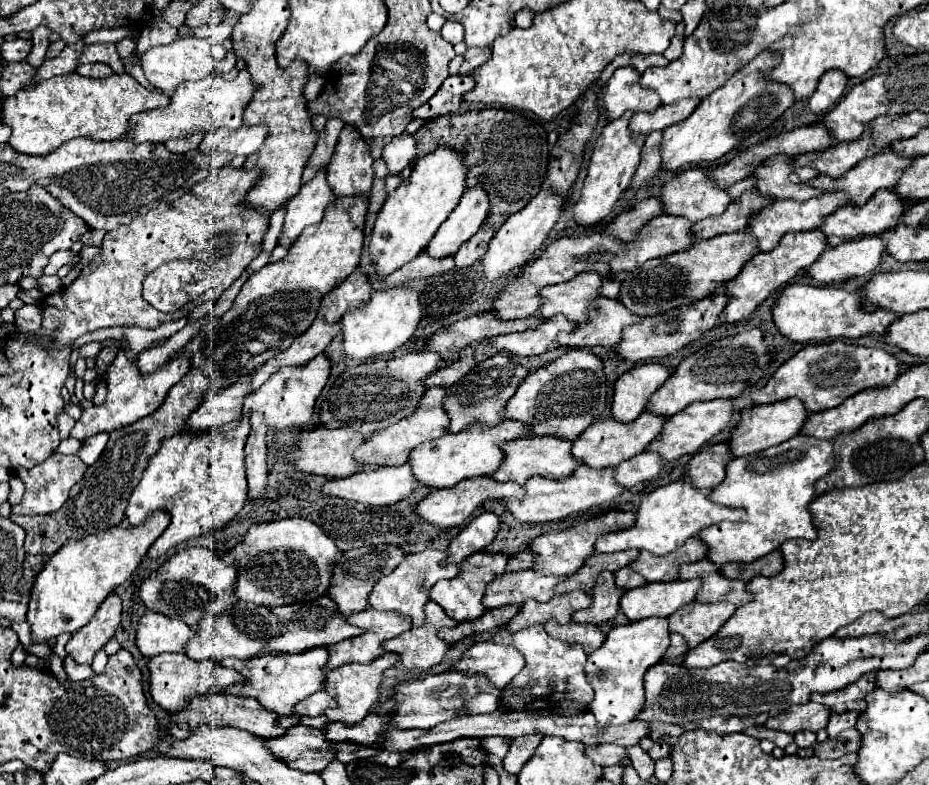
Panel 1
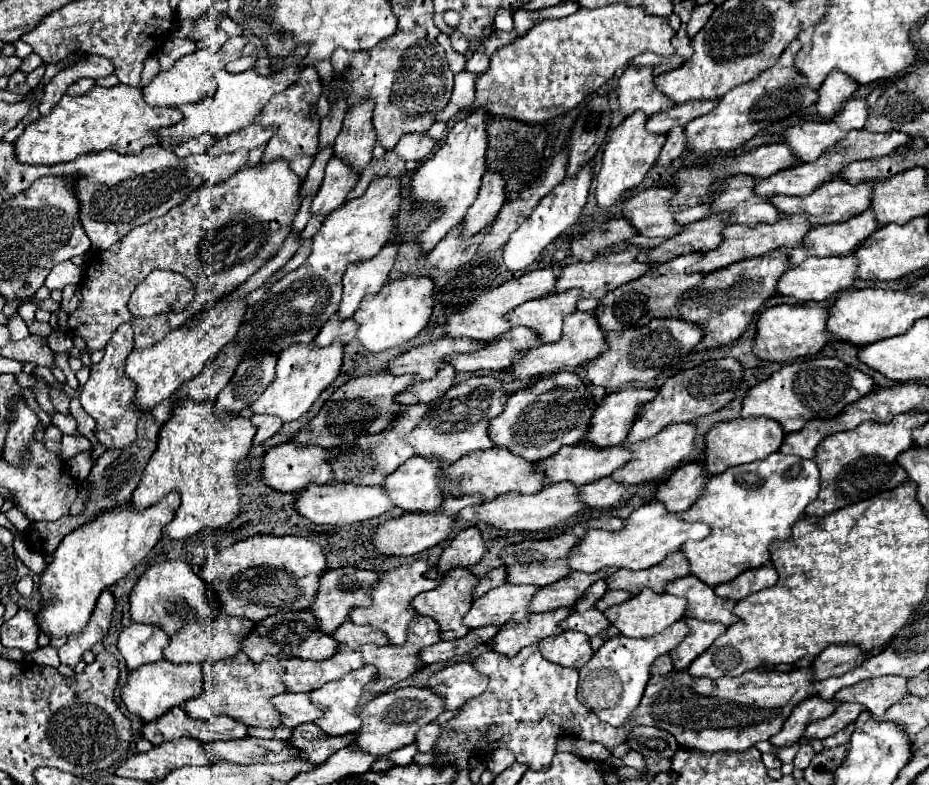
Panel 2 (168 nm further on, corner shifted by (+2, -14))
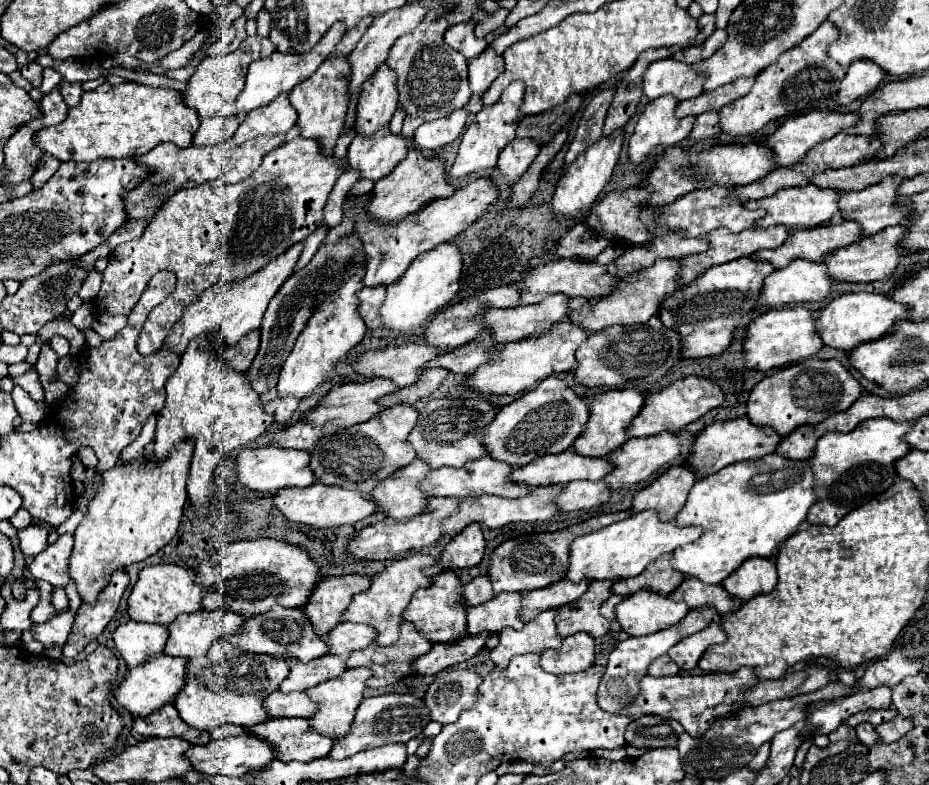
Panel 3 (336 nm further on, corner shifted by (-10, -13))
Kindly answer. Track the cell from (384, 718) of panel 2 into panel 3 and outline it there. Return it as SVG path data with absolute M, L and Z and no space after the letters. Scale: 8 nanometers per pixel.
M380 695L364 699L356 711L354 723L348 731L348 735L340 737L340 741L334 741L332 751L328 757L332 759L346 759L360 751L390 745L390 743L406 743L414 737L422 737L422 729L430 721L428 707L424 705L424 699L416 695Z

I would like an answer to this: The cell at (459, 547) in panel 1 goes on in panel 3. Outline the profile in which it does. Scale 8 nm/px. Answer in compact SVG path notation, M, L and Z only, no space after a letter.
M472 523L444 547L438 565L440 569L466 569L478 565L482 557L484 557L482 529L478 523Z

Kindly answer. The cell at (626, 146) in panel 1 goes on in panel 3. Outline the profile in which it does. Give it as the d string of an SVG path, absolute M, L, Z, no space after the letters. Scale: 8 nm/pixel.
M662 95L660 99L646 105L628 145L632 163L644 163L652 151L656 155L682 143L690 135L696 117L676 117L676 105L678 99L672 99L672 95Z

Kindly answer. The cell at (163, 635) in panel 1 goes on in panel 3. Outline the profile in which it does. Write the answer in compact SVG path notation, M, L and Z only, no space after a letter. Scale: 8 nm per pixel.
M128 621L114 631L112 639L120 657L132 669L138 663L144 663L148 657L162 653L164 643L168 639L168 631L160 625Z

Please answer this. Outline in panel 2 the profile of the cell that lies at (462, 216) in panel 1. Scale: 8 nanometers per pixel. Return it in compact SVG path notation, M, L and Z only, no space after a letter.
M486 172L482 178L480 192L460 224L462 226L460 240L468 240L468 238L476 236L488 224L492 224L494 218L498 216L502 204L504 204L504 180L496 172Z

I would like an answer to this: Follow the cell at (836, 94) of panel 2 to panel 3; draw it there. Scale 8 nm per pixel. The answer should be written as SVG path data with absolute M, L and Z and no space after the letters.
M856 59L852 67L848 67L846 77L840 83L840 103L850 105L858 97L868 97L876 91L876 87L886 79L886 71L880 71L876 63L868 63L866 59Z

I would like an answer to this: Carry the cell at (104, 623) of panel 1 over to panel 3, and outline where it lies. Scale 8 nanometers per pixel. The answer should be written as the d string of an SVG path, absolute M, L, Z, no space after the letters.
M114 571L108 587L100 591L100 599L96 599L94 605L82 603L78 607L72 631L62 649L64 657L76 657L92 639L96 639L104 631L104 627L118 609L126 585L128 585L128 575L124 571Z

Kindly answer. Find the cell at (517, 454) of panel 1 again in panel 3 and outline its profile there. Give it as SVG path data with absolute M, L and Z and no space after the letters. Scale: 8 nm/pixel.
M484 455L476 461L466 463L460 469L450 469L450 467L440 467L428 473L424 481L420 481L420 489L426 493L426 497L480 497L480 495L498 495L504 499L516 499L528 495L526 485L516 485L508 481L512 467L502 461L494 461L492 457Z

